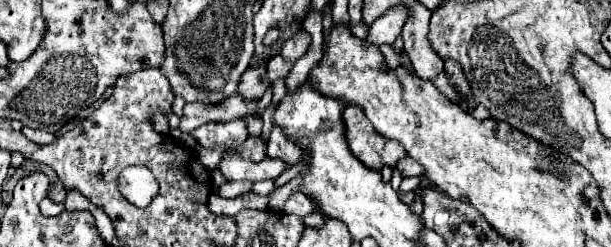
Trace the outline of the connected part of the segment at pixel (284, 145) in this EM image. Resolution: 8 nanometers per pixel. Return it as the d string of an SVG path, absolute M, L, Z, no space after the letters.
M271 130L269 142L267 142L267 156L273 160L285 162L285 166L289 168L299 162L301 152L297 150L297 146L293 146L293 142L285 138L285 134L281 134L281 130Z

